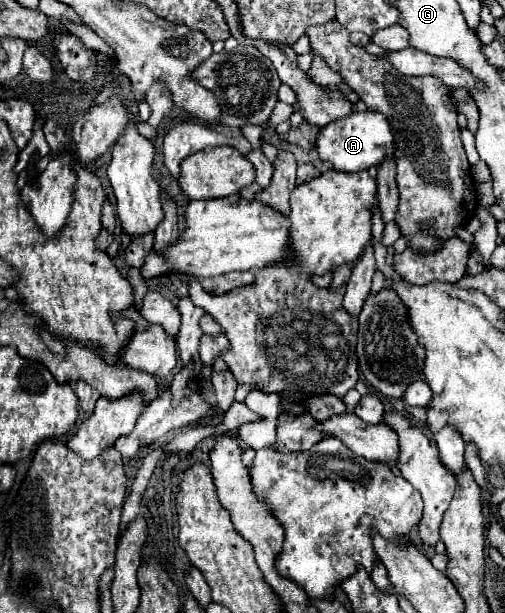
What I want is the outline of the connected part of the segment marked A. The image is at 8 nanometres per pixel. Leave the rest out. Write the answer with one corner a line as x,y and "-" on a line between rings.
353,112
351,116
345,116
343,120
335,120
327,124
327,128
321,128
317,134
315,150
323,162
331,162
335,170
339,172
359,172
367,170
369,166
379,166
387,156
393,156
393,132
389,128
389,122
379,112

